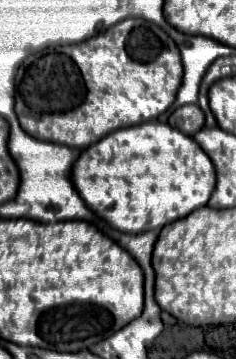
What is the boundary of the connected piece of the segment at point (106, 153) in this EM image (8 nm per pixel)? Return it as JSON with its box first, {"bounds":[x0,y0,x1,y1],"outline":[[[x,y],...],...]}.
{"bounds":[70,123,216,233],"outline":[[[140,123],[112,131],[98,143],[80,153],[70,171],[70,181],[86,207],[104,219],[112,229],[122,233],[160,231],[164,225],[178,221],[198,207],[204,207],[216,185],[216,173],[210,157],[198,147],[192,137],[186,137],[178,129],[166,123]]]}

